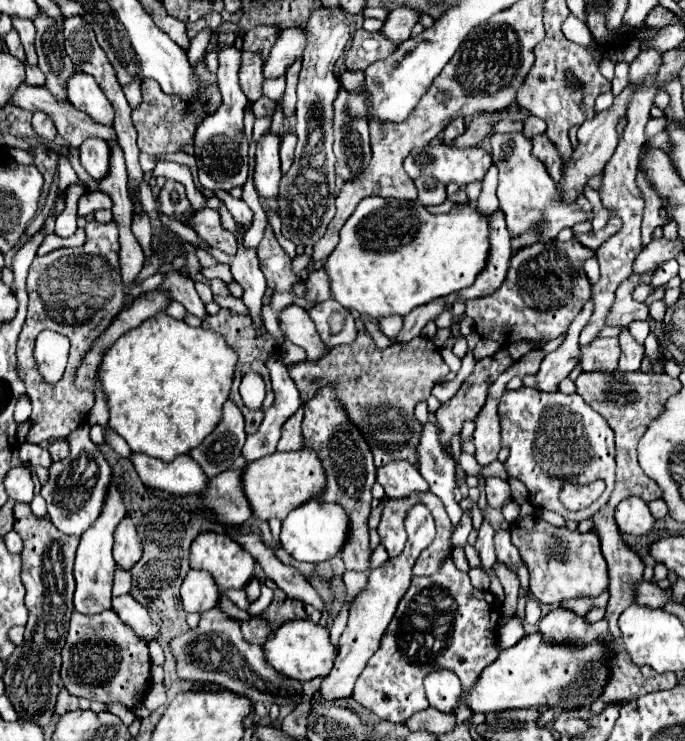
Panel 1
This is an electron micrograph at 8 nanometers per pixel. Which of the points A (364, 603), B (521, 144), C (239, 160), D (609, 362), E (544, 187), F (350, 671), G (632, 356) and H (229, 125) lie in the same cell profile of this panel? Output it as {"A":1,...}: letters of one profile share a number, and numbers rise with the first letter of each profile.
{"A":1,"B":2,"C":3,"D":4,"E":2,"F":1,"G":5,"H":3}

